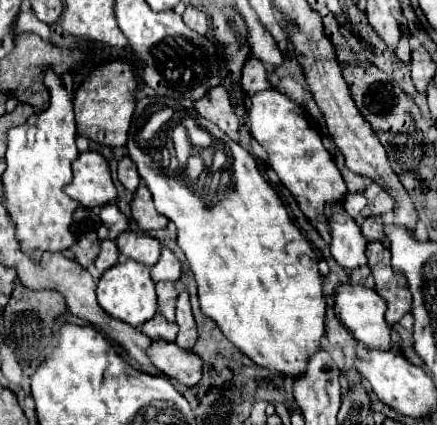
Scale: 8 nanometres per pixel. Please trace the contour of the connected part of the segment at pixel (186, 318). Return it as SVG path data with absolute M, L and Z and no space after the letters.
M181 291L177 299L177 325L179 325L179 335L177 335L177 345L181 349L193 349L197 341L197 325L191 315L191 305L189 305L189 293Z

